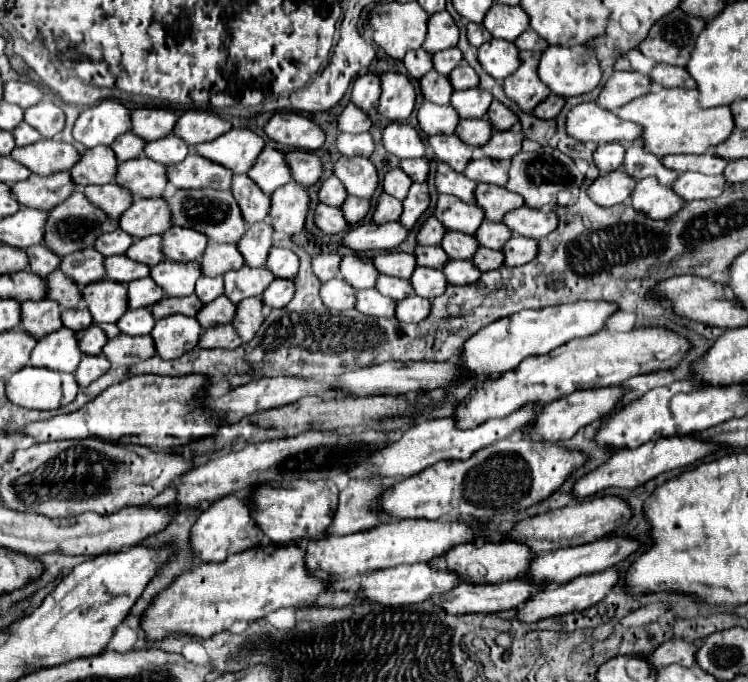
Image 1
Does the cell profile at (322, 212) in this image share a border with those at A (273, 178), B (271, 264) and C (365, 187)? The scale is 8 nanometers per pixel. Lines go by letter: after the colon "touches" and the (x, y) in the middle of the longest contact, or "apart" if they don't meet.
A: apart
B: apart
C: apart

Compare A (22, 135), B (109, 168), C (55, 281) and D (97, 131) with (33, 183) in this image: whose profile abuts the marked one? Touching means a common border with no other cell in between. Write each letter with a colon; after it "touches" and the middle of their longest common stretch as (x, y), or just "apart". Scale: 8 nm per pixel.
A: apart
B: touches (72, 180)
C: apart
D: apart

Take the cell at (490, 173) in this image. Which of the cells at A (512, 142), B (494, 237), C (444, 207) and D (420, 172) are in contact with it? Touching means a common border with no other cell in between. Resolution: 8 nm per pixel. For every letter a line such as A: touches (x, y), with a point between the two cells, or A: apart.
A: touches (496, 159)
B: apart
C: apart
D: apart

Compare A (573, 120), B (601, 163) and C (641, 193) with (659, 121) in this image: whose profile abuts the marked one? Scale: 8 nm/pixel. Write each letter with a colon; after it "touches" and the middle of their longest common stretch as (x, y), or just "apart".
A: touches (630, 121)
B: apart
C: apart

